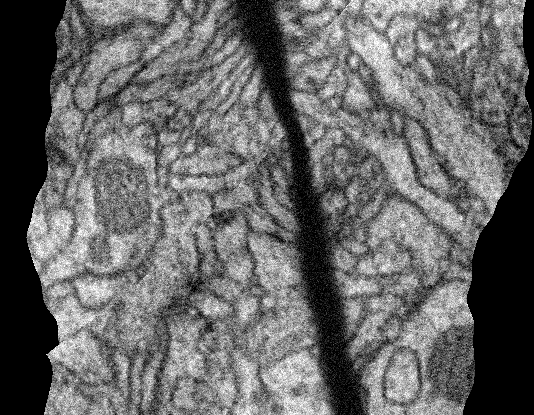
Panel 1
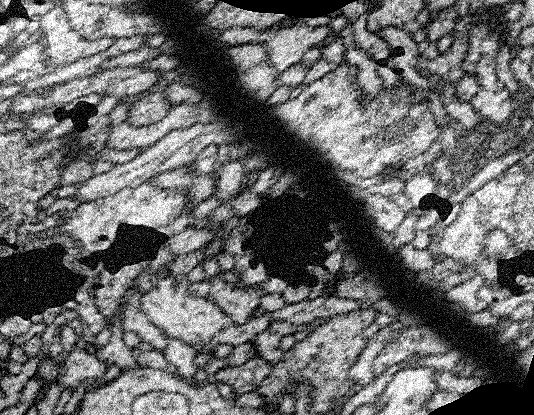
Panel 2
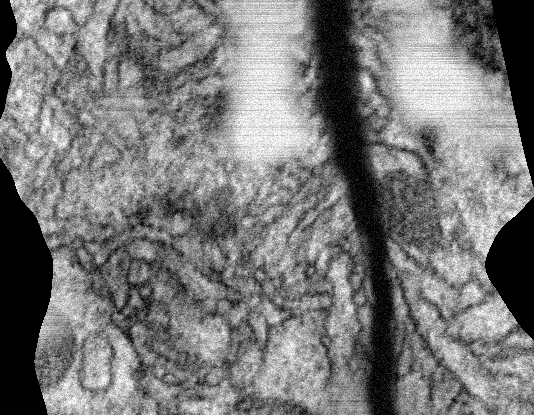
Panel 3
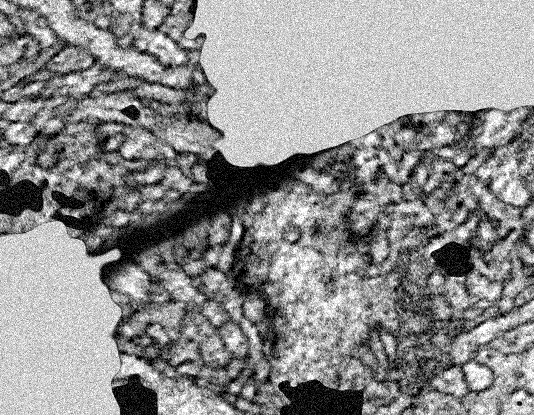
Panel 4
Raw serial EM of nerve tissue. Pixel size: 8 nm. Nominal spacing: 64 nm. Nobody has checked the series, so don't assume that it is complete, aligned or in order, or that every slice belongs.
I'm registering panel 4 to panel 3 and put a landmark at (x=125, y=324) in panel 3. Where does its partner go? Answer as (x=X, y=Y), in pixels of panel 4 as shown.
(x=160, y=363)

